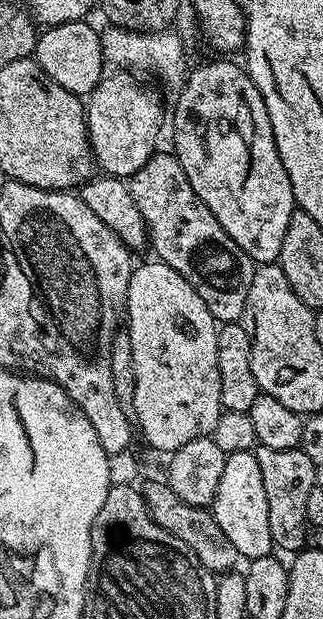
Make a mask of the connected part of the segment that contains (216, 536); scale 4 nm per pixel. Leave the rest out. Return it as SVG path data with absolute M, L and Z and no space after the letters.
M163 480L151 482L147 487L142 487L141 493L151 519L161 528L165 528L165 532L177 536L177 540L185 543L193 552L193 556L197 556L197 560L204 570L218 576L234 571L238 567L235 565L240 565L241 559L237 548L233 548L233 544L229 544L225 532L221 532L210 509L185 504L185 500L181 500L181 496L177 496L177 492L173 492L173 488Z

